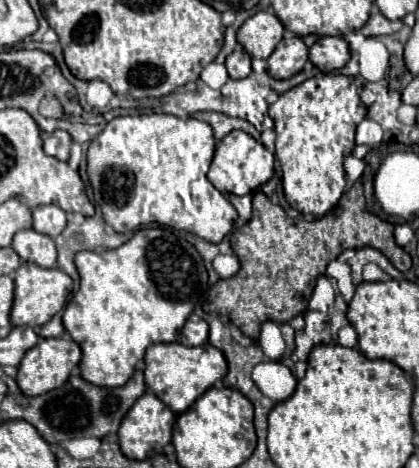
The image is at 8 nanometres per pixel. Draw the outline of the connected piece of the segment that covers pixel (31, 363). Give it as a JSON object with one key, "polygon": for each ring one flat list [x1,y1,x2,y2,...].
{"polygon":[[40,338,38,342,40,344,30,348,30,352,26,352,18,366,16,382,26,396,40,396,44,392,60,388,68,380,72,368,76,368,82,358,82,350,70,338]]}

